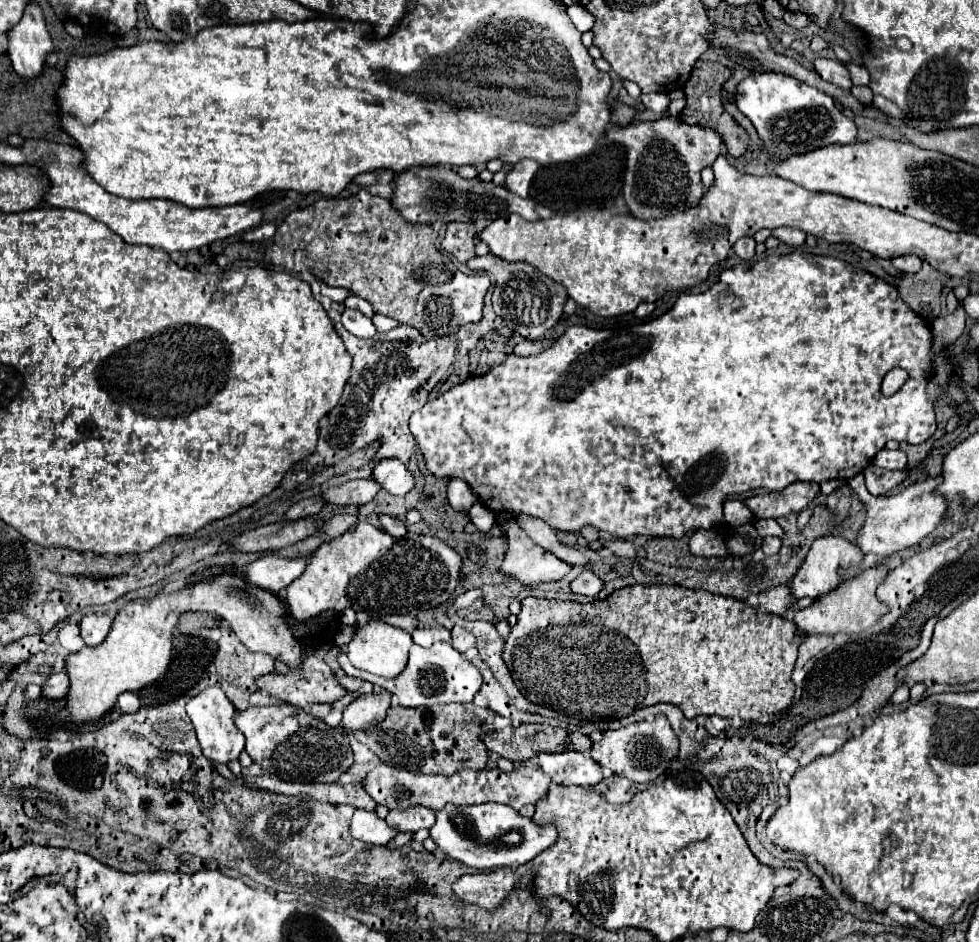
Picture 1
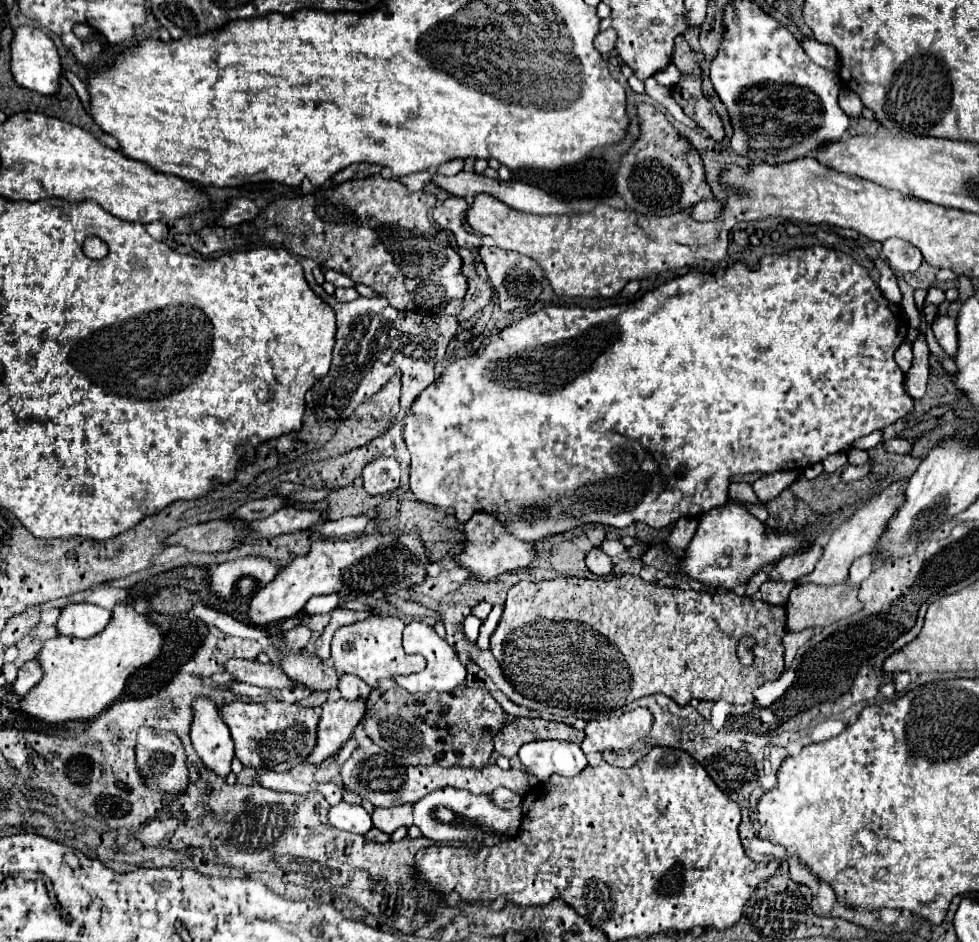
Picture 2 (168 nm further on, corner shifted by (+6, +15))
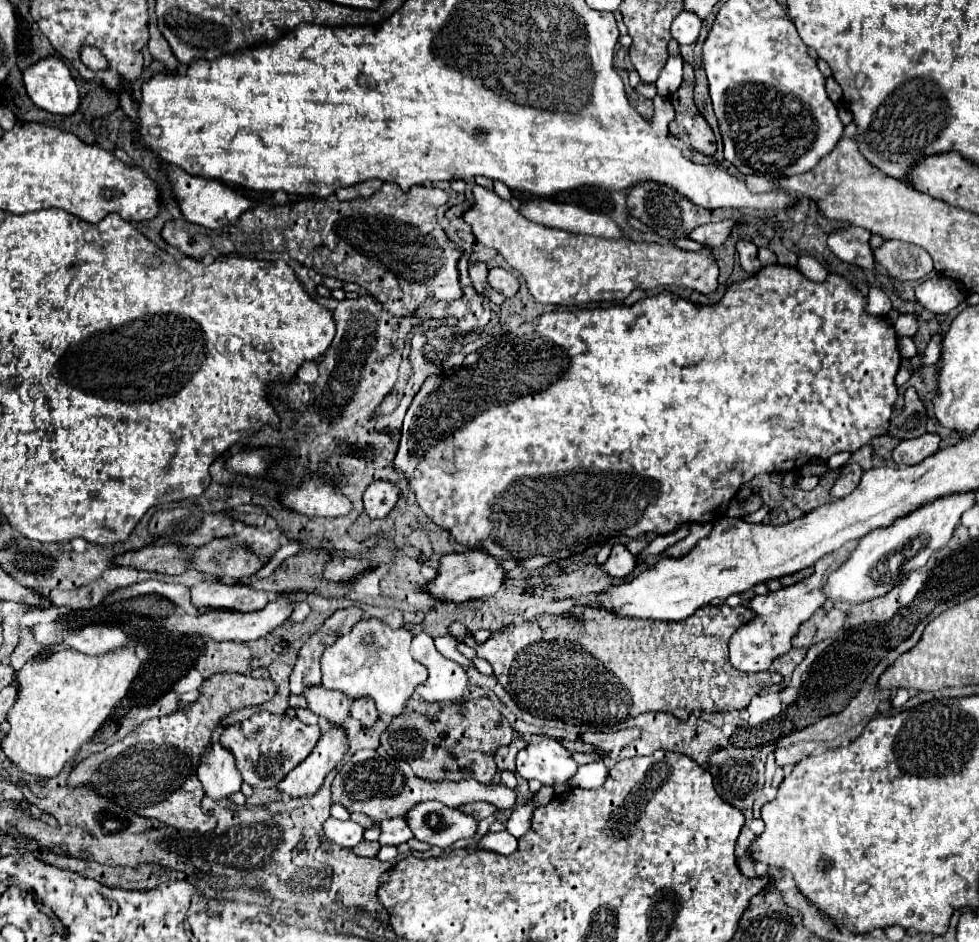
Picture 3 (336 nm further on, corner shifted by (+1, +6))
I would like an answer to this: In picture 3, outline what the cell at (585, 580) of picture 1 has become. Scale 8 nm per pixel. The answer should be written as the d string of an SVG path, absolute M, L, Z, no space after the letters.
M617 543L613 549L611 549L611 555L607 559L605 565L601 565L603 571L607 571L609 575L613 577L627 577L637 565L637 559L635 555L629 553L629 549L621 543Z

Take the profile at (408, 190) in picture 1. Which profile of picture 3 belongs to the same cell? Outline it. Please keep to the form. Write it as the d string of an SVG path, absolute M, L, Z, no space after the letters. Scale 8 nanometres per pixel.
M531 199L521 205L521 215L533 223L563 229L575 235L593 235L605 239L623 239L621 227L603 213L591 213L571 203L555 203L545 199Z

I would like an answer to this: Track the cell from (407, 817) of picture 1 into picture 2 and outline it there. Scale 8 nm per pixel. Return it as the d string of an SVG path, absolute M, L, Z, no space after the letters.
M392 806L392 808L376 808L372 812L372 822L382 832L392 834L400 826L412 826L412 806Z

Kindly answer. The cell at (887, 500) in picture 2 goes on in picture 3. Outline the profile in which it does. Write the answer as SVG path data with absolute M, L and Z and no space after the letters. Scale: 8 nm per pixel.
M825 555L815 563L815 571L811 573L811 577L803 579L801 583L789 585L781 591L755 595L747 605L755 613L755 617L751 621L747 621L745 625L741 625L729 639L731 665L739 671L757 673L757 671L767 671L777 657L785 655L791 649L791 639L795 637L799 625L805 619L809 619L825 603L827 597L821 593L821 587L827 581L827 575L831 571L835 571L845 561L845 557L847 555L843 555L843 557Z

